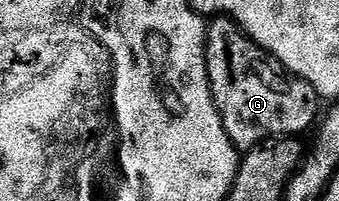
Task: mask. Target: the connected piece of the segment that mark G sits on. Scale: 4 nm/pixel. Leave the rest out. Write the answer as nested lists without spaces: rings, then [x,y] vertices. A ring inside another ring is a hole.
[[[216,17],[207,24],[204,56],[214,105],[222,117],[222,125],[226,129],[230,141],[241,152],[249,151],[250,148],[256,147],[267,139],[303,136],[303,131],[308,126],[309,130],[317,122],[322,111],[322,100],[319,93],[304,79],[291,75],[269,51],[262,49],[250,36],[245,35],[232,19]]]

